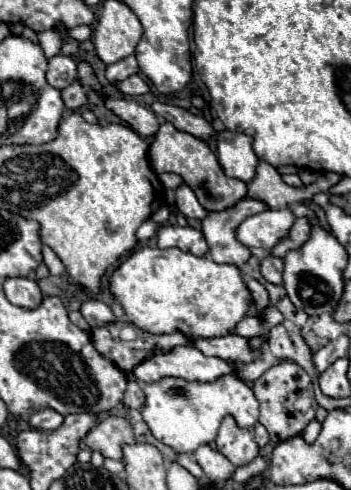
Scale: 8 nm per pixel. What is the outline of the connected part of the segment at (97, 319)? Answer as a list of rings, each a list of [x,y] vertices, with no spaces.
[[[88,299],[88,301],[84,301],[84,303],[80,305],[80,313],[82,313],[82,317],[88,321],[90,327],[102,327],[102,325],[106,325],[106,323],[116,321],[112,309],[110,309],[108,305],[100,303],[98,299]]]

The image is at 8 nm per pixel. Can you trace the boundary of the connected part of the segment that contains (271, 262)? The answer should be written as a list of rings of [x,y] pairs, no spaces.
[[[270,255],[264,257],[264,259],[262,259],[262,275],[264,275],[264,279],[266,279],[268,283],[280,285],[280,283],[282,283],[282,267],[284,267],[282,259],[270,257]]]

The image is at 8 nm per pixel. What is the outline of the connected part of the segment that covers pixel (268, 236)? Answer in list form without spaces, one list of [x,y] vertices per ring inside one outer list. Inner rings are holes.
[[[266,209],[258,215],[246,217],[236,227],[236,239],[248,249],[272,249],[280,239],[288,235],[294,219],[296,217],[290,213],[290,209]]]

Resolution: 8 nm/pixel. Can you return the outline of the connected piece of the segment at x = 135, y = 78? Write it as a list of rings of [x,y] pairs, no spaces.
[[[132,75],[124,81],[118,81],[118,83],[114,83],[114,87],[124,95],[144,95],[144,93],[150,91],[140,75]]]

